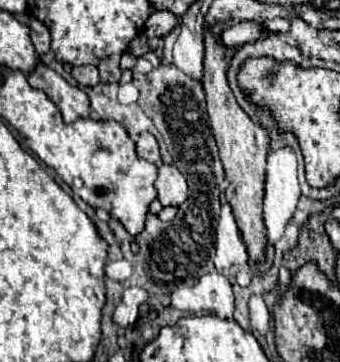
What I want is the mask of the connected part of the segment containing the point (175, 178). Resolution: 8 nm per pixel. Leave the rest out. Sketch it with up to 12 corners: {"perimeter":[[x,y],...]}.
{"perimeter":[[174,164],[158,168],[154,188],[162,206],[180,206],[188,184]]}

